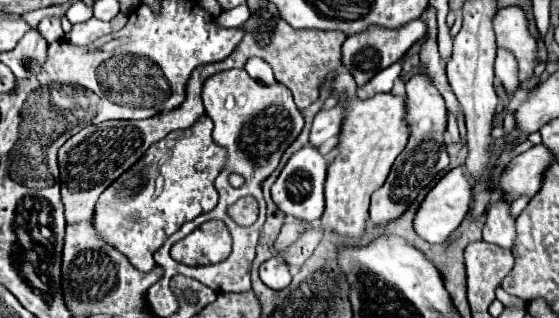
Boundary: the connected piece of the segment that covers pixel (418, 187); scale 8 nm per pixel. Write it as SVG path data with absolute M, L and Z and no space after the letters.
M415 75L407 81L407 121L411 125L411 137L405 151L395 159L387 183L375 191L371 197L371 221L377 227L385 227L391 221L399 219L429 183L449 167L449 155L445 147L445 131L447 131L447 107L443 95L431 83L427 75Z

